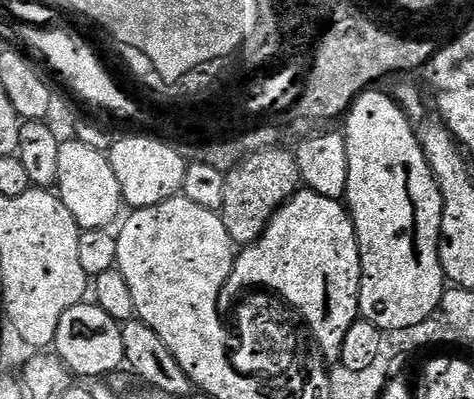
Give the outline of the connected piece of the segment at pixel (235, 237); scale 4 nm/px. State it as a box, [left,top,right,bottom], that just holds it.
[221,147,300,249]

